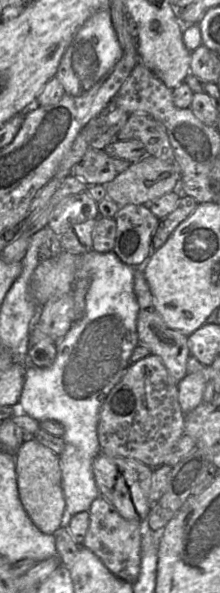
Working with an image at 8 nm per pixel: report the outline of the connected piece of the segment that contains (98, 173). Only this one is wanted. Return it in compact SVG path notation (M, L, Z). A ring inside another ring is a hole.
M90 146L81 161L73 167L72 174L88 186L106 185L125 172L131 164L127 160L110 157L104 150L97 150Z

